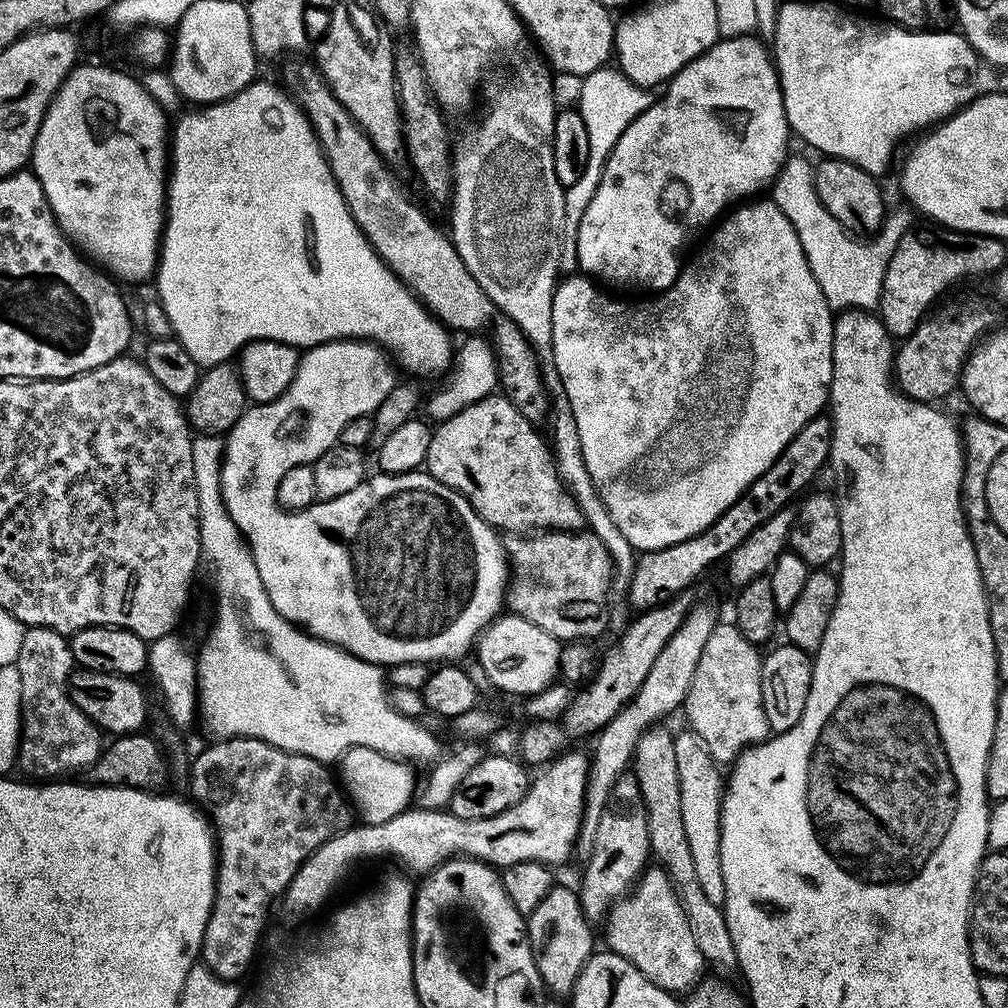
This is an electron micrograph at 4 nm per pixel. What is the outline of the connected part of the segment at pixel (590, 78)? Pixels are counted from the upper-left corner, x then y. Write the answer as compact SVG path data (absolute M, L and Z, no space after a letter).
M605 66L594 70L588 76L583 77L580 88L580 122L587 132L587 142L589 143L589 157L586 160L586 168L582 172L582 177L574 182L574 186L565 189L565 223L563 226L563 248L560 259L560 269L563 273L573 273L578 267L577 262L577 234L578 226L586 212L586 207L590 204L590 199L594 196L594 191L601 181L602 170L605 168L610 154L610 150L618 142L618 138L625 132L626 127L638 114L642 114L654 103L649 89L638 86L626 78L626 74L616 66Z

